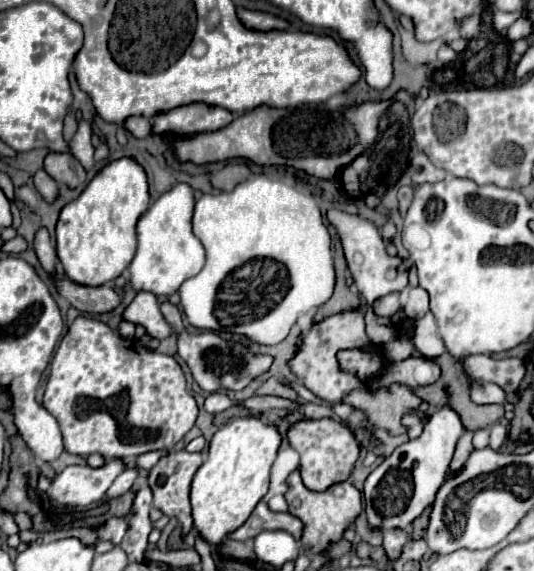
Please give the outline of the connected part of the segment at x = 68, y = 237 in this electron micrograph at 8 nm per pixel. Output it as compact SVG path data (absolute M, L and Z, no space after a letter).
M133 157L107 163L59 215L57 255L65 275L81 285L103 285L117 279L135 255L135 225L149 207L149 201L147 173Z

